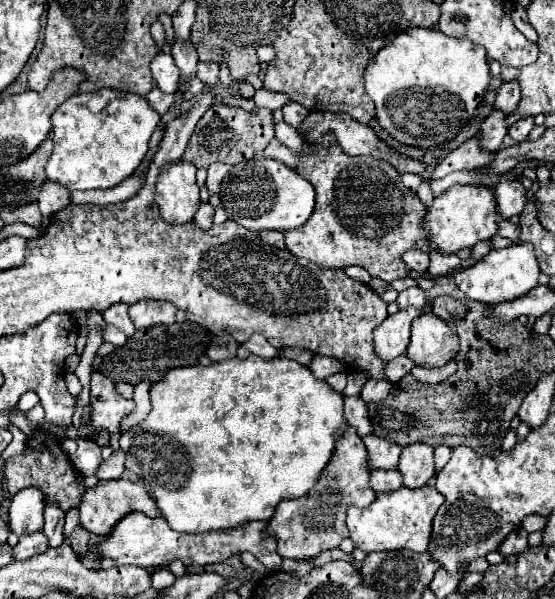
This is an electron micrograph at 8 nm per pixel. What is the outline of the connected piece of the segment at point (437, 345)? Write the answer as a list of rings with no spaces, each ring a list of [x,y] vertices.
[[[423,311],[413,319],[411,341],[405,355],[417,367],[443,367],[457,355],[457,337],[447,327],[447,323],[437,319],[437,315]]]

